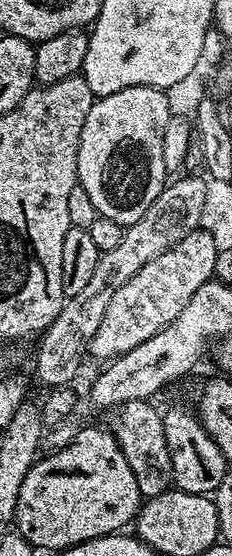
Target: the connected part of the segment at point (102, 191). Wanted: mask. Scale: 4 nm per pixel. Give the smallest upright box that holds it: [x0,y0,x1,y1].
[78,86,172,226]

